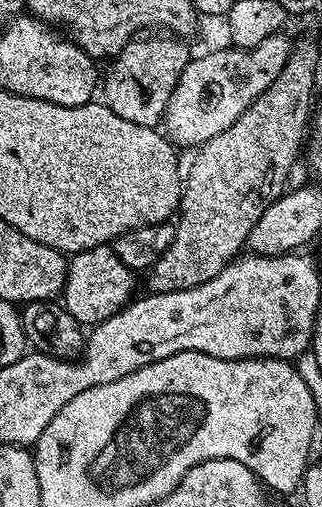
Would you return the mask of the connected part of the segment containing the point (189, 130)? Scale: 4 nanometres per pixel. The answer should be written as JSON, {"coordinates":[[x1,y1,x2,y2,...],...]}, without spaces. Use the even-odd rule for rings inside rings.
{"coordinates":[[279,34,248,49,231,46,216,53,195,55,188,66,184,66,162,115,161,127,166,139,179,149,194,150,208,142,208,138,224,134,224,130,276,82,280,70,284,70,284,62,288,62,291,47,292,40,286,34]]}

